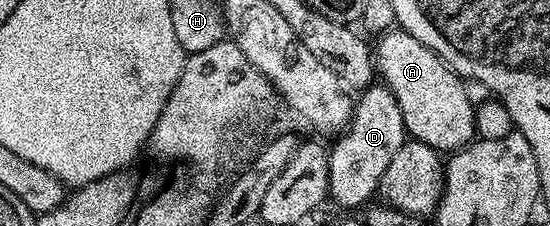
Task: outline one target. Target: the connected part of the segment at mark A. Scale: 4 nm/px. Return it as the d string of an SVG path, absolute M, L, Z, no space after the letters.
M391 30L381 33L377 37L378 48L373 49L376 72L384 81L386 87L392 90L396 102L400 102L400 114L404 118L404 126L407 133L413 139L424 142L430 148L434 148L439 154L453 154L459 148L465 148L475 139L474 109L475 101L470 101L466 93L467 85L463 77L459 76L449 64L443 62L431 48L424 46L412 34L401 30Z

